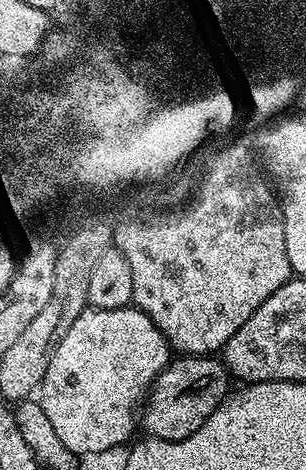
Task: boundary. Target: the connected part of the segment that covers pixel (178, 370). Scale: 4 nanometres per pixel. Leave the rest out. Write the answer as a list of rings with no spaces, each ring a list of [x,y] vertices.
[[[183,356],[171,359],[150,387],[140,408],[140,428],[165,442],[188,440],[208,422],[232,388],[232,377],[221,359],[209,356]]]

